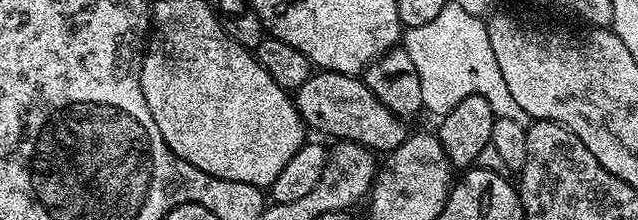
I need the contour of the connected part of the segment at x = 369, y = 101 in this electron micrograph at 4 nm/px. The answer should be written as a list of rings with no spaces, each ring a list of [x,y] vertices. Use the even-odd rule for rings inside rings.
[[[312,71],[309,79],[294,89],[293,99],[308,129],[316,128],[327,136],[336,136],[339,142],[361,144],[370,148],[372,153],[386,154],[393,151],[409,135],[404,121],[392,114],[369,90],[359,76],[346,76],[340,72]],[[380,152],[380,153],[379,153]]]

